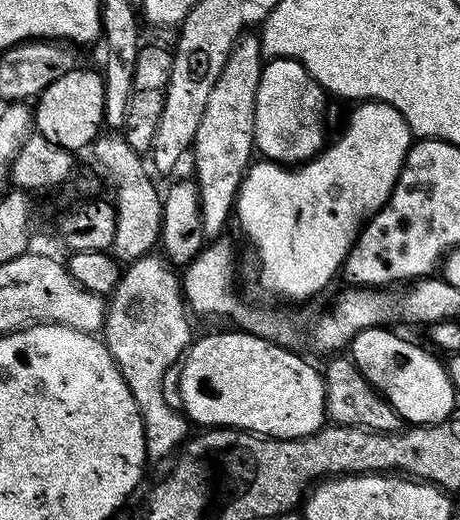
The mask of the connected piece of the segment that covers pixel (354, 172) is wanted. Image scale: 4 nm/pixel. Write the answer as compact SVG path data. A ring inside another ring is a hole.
M363 100L356 106L359 107L352 112L351 119L348 120L347 127L343 130L343 135L332 146L330 143L326 148L320 150L314 158L296 165L294 168L290 165L270 160L256 161L248 166L247 175L243 177L243 182L239 185L239 192L235 196L233 218L236 223L239 221L239 226L243 229L244 236L251 241L251 246L255 249L256 256L259 257L259 282L271 294L284 294L287 298L311 298L318 290L325 289L330 284L331 277L335 273L338 275L342 271L343 263L347 261L347 254L351 251L351 246L358 238L359 231L363 229L368 217L376 214L386 204L393 192L395 181L401 172L405 156L411 150L413 135L409 124L401 116L401 112L397 112L397 108L393 108L384 102Z

